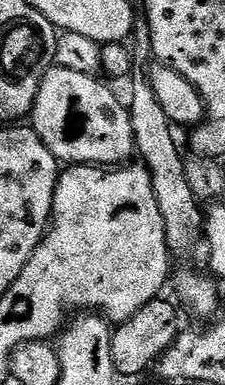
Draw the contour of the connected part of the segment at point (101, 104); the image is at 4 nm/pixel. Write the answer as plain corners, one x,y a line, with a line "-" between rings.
53,65
45,72
39,85
39,93
35,97
35,105
31,116
31,126
37,136
51,149
54,157
65,165
84,165
86,167
104,167
116,169
134,158
133,130
129,108
124,102
117,100
117,95
108,87
108,82
100,83
96,76
78,73
73,69
63,69

